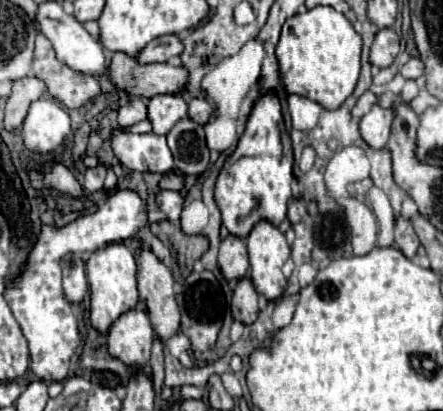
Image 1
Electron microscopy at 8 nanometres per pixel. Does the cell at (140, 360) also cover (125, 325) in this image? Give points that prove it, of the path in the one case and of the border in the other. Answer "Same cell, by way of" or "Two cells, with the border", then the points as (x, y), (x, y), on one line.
Same cell, by way of (133, 343)

